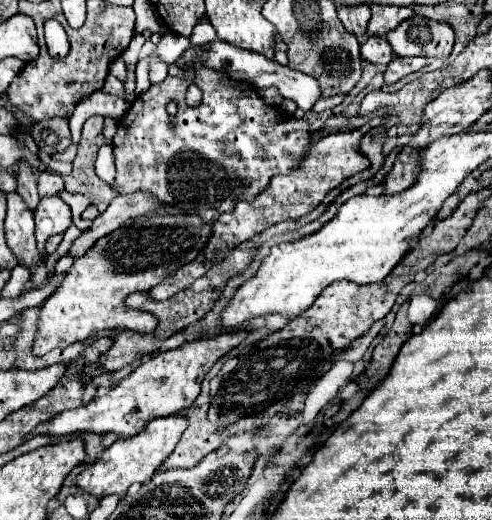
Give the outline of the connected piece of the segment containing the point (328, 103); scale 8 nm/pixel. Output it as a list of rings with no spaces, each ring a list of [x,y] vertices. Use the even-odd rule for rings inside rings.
[[[338,94],[330,98],[320,98],[320,102],[314,106],[314,112],[324,112],[325,110],[331,110],[335,106],[341,104],[344,99],[344,94]]]

